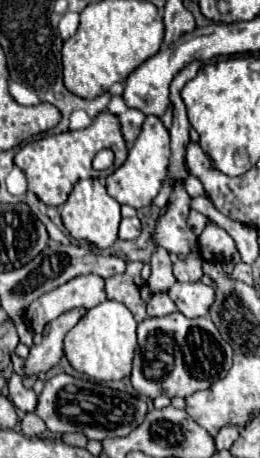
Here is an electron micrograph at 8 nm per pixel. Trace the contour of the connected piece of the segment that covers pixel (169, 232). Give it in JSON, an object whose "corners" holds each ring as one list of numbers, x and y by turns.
{"corners":[[177,182,171,192,171,204,157,218,153,230,153,242,165,248,169,254,187,256,191,248,197,244,197,236,187,226,187,214,191,210,191,196]]}

